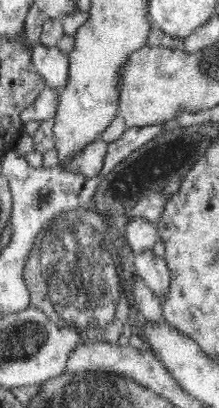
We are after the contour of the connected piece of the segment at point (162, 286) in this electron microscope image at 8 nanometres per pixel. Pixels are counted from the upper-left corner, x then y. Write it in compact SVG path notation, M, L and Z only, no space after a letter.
M152 249L137 256L137 275L156 298L166 298L170 292L170 270L164 258L156 256Z

